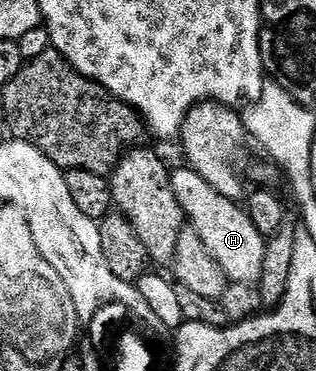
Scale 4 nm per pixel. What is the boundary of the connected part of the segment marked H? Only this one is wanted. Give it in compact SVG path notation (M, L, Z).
M188 168L172 171L171 188L175 192L175 200L179 200L183 208L188 225L193 226L207 252L222 266L228 281L256 283L263 271L267 238L255 228L246 207L232 198L219 196L219 192L199 176L199 172Z

